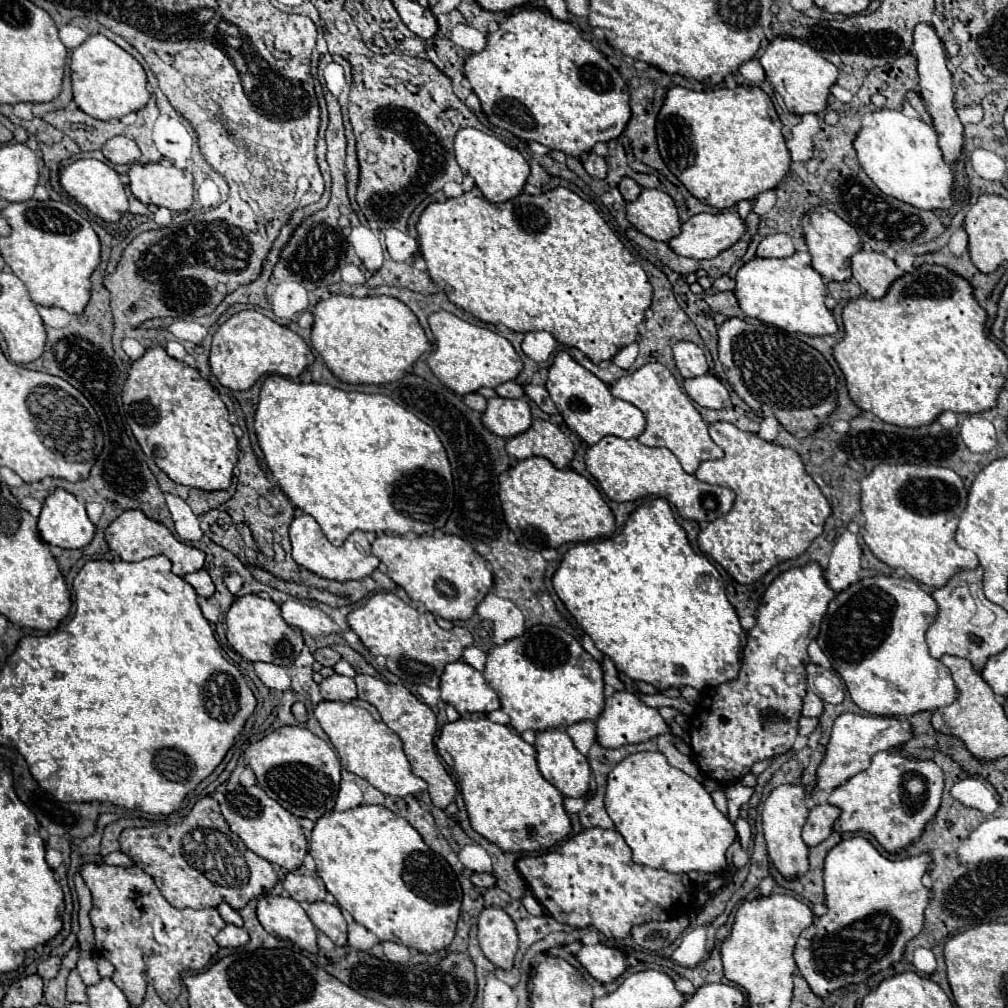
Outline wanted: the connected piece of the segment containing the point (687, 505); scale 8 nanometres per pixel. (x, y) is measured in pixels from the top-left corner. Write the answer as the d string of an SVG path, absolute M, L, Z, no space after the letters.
M603 437L599 443L591 445L585 453L587 471L599 481L605 495L615 503L635 501L639 497L661 497L677 509L685 519L697 523L709 523L717 517L723 517L731 507L735 493L727 487L709 485L699 481L695 475L689 475L681 469L679 459L665 447L647 447L637 439L621 437Z

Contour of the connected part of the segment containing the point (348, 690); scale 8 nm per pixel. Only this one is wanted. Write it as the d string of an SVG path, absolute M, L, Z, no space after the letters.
M331 675L319 683L325 701L351 701L357 697L357 687L351 677Z

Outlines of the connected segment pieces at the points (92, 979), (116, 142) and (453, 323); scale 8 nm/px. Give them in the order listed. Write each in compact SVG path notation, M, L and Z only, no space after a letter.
M81 957L77 961L77 971L79 971L85 985L95 985L101 979L97 973L97 963L91 957Z
M113 137L103 145L103 155L111 163L135 163L141 157L141 151L133 139L127 137Z
M437 311L429 315L429 327L437 341L437 349L429 355L427 363L435 377L459 395L477 391L479 387L497 387L501 383L513 381L523 369L523 361L515 347L499 333L471 325L449 311Z

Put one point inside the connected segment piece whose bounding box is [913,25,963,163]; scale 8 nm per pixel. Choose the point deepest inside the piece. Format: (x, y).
(935, 84)

